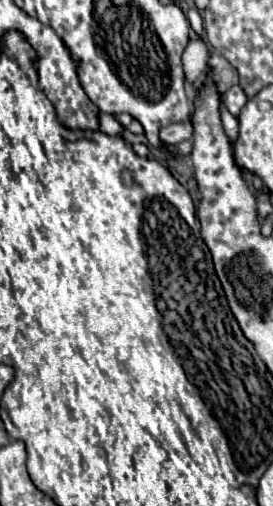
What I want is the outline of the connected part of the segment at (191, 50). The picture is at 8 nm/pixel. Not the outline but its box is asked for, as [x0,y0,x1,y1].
[183,37,209,83]

